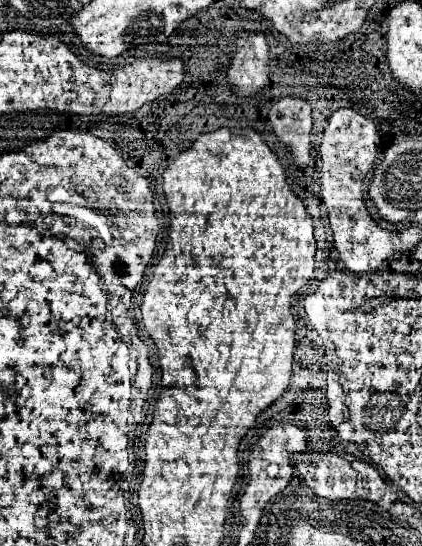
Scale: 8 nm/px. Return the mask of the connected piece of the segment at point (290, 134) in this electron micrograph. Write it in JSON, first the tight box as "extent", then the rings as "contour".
{"extent":[269,97,313,169],"contour":[[[301,97],[279,99],[269,111],[269,121],[273,125],[273,131],[279,135],[281,143],[289,145],[295,157],[295,165],[299,169],[305,169],[311,151],[309,139],[313,127],[309,103]]]}

